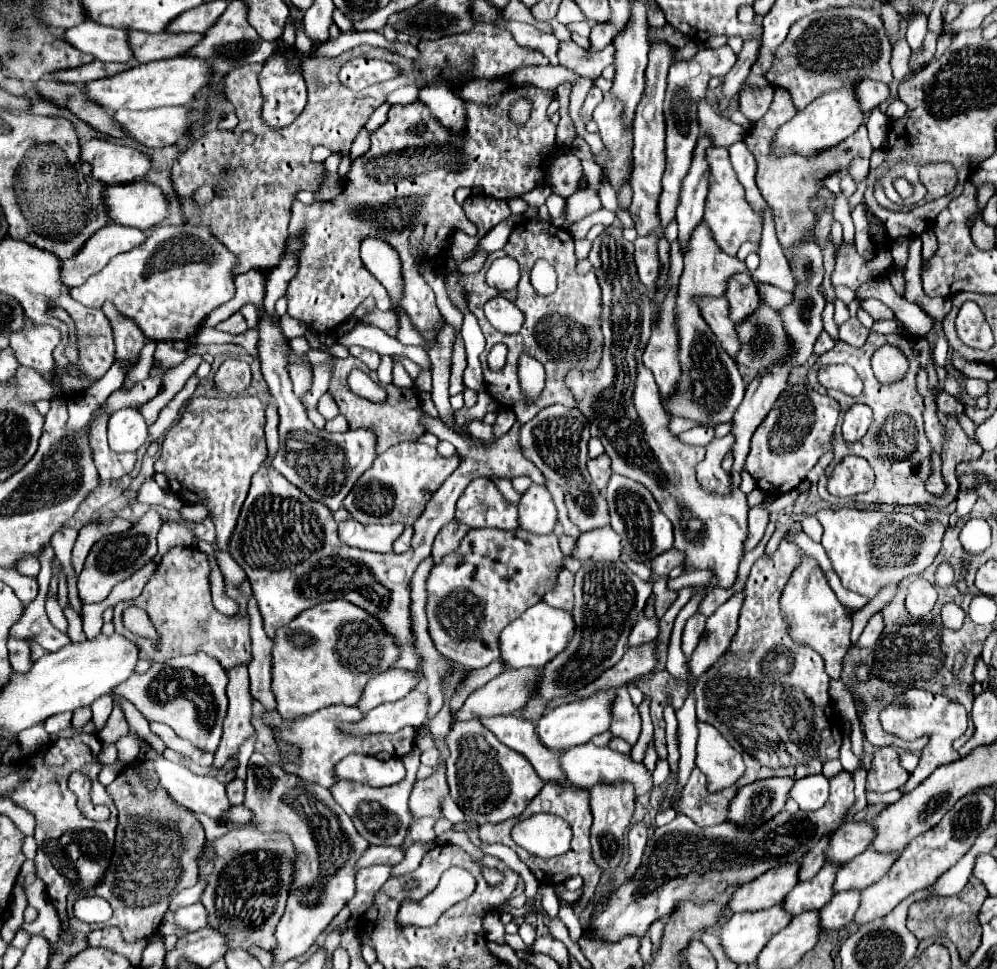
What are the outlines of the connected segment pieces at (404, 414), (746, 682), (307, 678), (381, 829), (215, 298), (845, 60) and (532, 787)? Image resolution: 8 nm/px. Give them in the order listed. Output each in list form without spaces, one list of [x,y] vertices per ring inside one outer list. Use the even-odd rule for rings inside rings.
[[[310,350],[308,354],[308,360],[312,366],[318,366],[318,364],[324,364],[324,362],[332,362],[334,364],[334,372],[332,372],[332,380],[330,380],[330,386],[328,386],[328,394],[336,400],[338,408],[340,408],[340,414],[346,416],[348,424],[350,424],[350,430],[358,430],[358,428],[366,428],[366,430],[372,430],[378,438],[378,444],[376,444],[376,452],[382,454],[386,452],[390,446],[396,446],[400,442],[410,442],[410,440],[418,440],[420,434],[424,434],[424,426],[420,422],[420,416],[424,414],[422,408],[420,408],[420,400],[416,396],[416,392],[412,388],[398,388],[394,384],[388,384],[388,386],[382,386],[386,390],[386,400],[382,404],[374,404],[372,402],[372,408],[364,408],[364,398],[358,398],[356,394],[350,392],[348,384],[346,384],[346,378],[350,374],[352,368],[360,368],[362,372],[366,372],[372,380],[378,382],[378,376],[376,372],[368,370],[366,364],[362,364],[362,360],[354,358],[354,356],[348,356],[346,360],[342,358],[334,358],[322,350]]]
[[[786,538],[780,542],[780,548],[776,550],[776,554],[772,558],[762,556],[752,566],[750,578],[746,582],[744,606],[742,606],[740,618],[738,618],[738,630],[730,642],[728,650],[720,656],[720,660],[696,680],[694,692],[696,692],[696,712],[698,712],[700,722],[706,722],[706,724],[714,726],[718,732],[722,732],[726,736],[726,740],[730,744],[734,744],[734,748],[744,756],[744,762],[748,766],[744,778],[736,786],[726,788],[716,794],[710,794],[706,790],[704,774],[698,768],[692,770],[686,786],[682,788],[682,796],[680,796],[678,804],[674,804],[672,808],[676,812],[684,812],[684,816],[694,820],[698,826],[706,828],[706,826],[716,826],[716,824],[724,822],[728,804],[736,796],[738,788],[752,784],[754,780],[762,780],[762,778],[770,778],[770,776],[792,776],[794,780],[798,780],[802,776],[820,774],[818,762],[826,762],[828,758],[838,758],[838,750],[842,744],[842,730],[838,728],[838,724],[834,724],[840,720],[830,704],[830,696],[828,696],[830,678],[824,670],[824,660],[812,648],[800,646],[790,638],[786,620],[780,612],[782,590],[790,578],[790,572],[796,568],[798,562],[800,562],[800,550],[790,538]],[[756,750],[764,752],[768,756],[768,760],[758,760]]]
[[[332,600],[318,604],[310,610],[304,610],[300,616],[296,616],[288,626],[278,628],[278,632],[272,638],[272,692],[278,702],[278,712],[284,718],[296,718],[304,714],[312,714],[324,706],[330,704],[350,704],[354,706],[366,682],[392,666],[394,658],[400,654],[394,638],[384,632],[382,624],[364,612],[362,608],[346,602],[346,600]]]
[[[412,748],[401,759],[406,768],[406,778],[398,784],[384,786],[384,788],[374,788],[368,784],[358,784],[350,780],[338,780],[334,788],[330,790],[334,800],[342,806],[342,810],[352,818],[356,830],[370,842],[370,844],[388,844],[388,846],[402,846],[406,830],[410,826],[410,808],[408,808],[408,796],[412,792],[416,772],[420,766],[421,751],[418,748]]]
[[[164,226],[156,228],[144,244],[118,254],[86,284],[70,288],[70,296],[92,308],[112,302],[152,340],[192,340],[202,320],[234,296],[234,264],[236,258],[210,234],[208,226]]]
[[[828,8],[792,24],[786,42],[778,48],[768,82],[790,92],[796,108],[806,108],[820,94],[842,88],[852,80],[872,78],[892,82],[892,44],[880,16],[870,8]]]
[[[478,720],[452,724],[446,742],[450,746],[450,758],[446,762],[450,796],[458,808],[478,824],[504,822],[520,816],[544,786],[532,764],[522,754],[506,748]]]

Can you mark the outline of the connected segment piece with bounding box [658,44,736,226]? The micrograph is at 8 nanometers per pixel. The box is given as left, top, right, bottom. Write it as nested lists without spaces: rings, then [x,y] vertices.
[[[726,44],[722,48],[704,48],[696,52],[696,56],[688,62],[676,62],[670,66],[668,74],[668,94],[664,100],[664,116],[666,116],[666,172],[662,178],[662,196],[660,196],[660,206],[658,214],[662,220],[662,226],[666,226],[670,220],[674,220],[674,208],[678,206],[678,192],[680,184],[686,176],[686,170],[690,168],[692,160],[692,150],[698,142],[700,130],[698,130],[698,114],[696,114],[696,104],[700,98],[706,96],[708,90],[708,80],[712,76],[726,76],[730,68],[736,62],[734,50]]]

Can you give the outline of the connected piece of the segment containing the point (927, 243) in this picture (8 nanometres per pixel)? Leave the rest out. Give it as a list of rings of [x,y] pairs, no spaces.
[[[926,230],[926,232],[922,232],[922,258],[924,260],[930,260],[932,256],[934,256],[934,252],[936,252],[936,236],[934,236],[934,232],[932,230]]]

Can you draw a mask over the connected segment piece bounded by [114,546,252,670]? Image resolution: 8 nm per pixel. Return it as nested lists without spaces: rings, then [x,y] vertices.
[[[192,546],[170,548],[158,560],[156,570],[146,582],[142,594],[134,600],[118,602],[114,606],[116,632],[122,636],[128,636],[128,640],[136,640],[136,636],[124,628],[122,610],[132,604],[142,606],[158,630],[158,636],[160,636],[158,640],[138,638],[138,642],[134,642],[138,644],[140,658],[148,658],[152,664],[166,662],[166,654],[180,656],[180,654],[194,654],[194,652],[206,652],[208,656],[214,656],[226,670],[236,666],[248,666],[252,660],[250,616],[248,614],[240,616],[240,612],[234,616],[224,616],[212,606],[210,562],[208,562],[208,554],[204,554],[200,548],[192,548]]]

